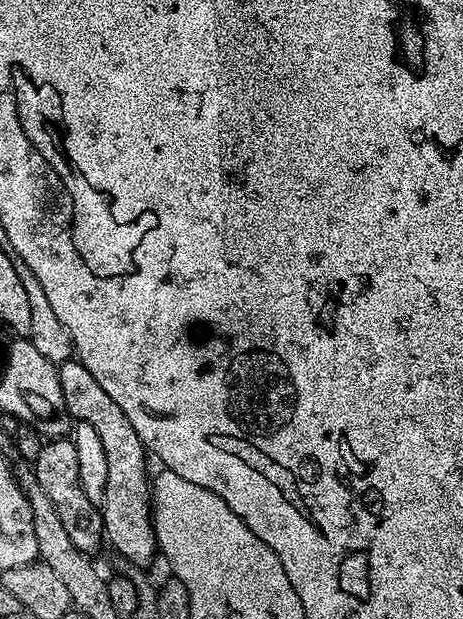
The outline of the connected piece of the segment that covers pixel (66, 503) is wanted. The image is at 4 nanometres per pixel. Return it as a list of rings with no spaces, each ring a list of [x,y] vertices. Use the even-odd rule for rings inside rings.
[[[62,437],[42,442],[35,460],[35,470],[39,485],[43,485],[43,493],[51,497],[51,505],[55,505],[55,513],[59,513],[59,521],[63,521],[63,529],[67,529],[71,541],[75,541],[81,551],[93,553],[93,550],[103,543],[105,526],[98,504],[87,501],[87,493],[83,493],[81,488],[79,457],[75,454],[72,438]]]

